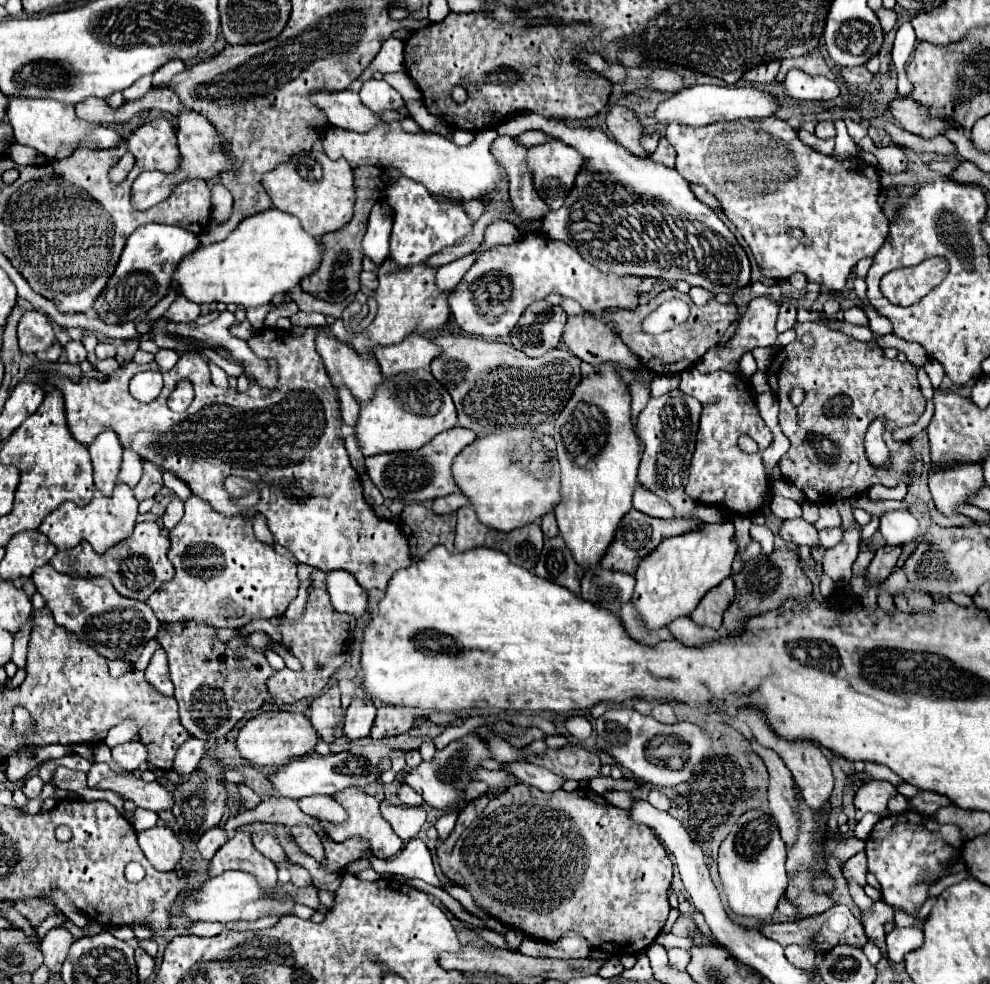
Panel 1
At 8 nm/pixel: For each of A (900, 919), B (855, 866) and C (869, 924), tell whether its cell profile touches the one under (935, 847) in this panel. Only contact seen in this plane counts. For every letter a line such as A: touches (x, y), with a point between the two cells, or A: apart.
A: touches (906, 912)
B: touches (866, 861)
C: touches (887, 904)

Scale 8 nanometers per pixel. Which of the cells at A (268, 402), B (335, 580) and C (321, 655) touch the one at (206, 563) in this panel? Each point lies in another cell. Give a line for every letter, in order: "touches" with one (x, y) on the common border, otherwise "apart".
A: touches (218, 510)
B: apart
C: touches (276, 616)

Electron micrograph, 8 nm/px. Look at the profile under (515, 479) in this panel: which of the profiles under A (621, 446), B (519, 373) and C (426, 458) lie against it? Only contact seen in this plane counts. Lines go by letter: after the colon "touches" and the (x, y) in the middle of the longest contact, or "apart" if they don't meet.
A: touches (560, 471)
B: touches (508, 430)
C: touches (453, 461)

